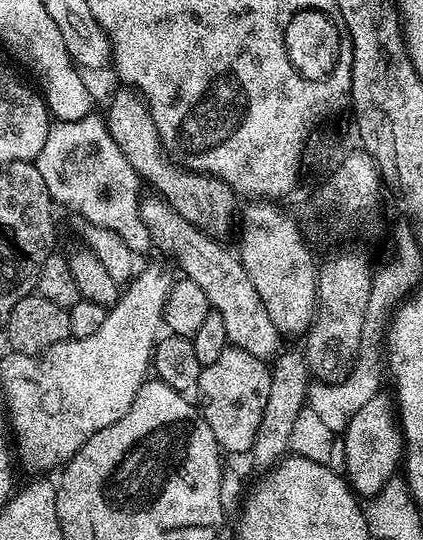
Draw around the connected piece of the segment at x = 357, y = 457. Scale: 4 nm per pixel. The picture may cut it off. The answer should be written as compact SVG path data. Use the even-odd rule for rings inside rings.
M378 394L346 426L343 439L345 442L344 475L350 488L358 497L376 498L381 495L391 478L398 475L399 465L403 460L403 441L399 421L395 415L395 404L385 394Z

